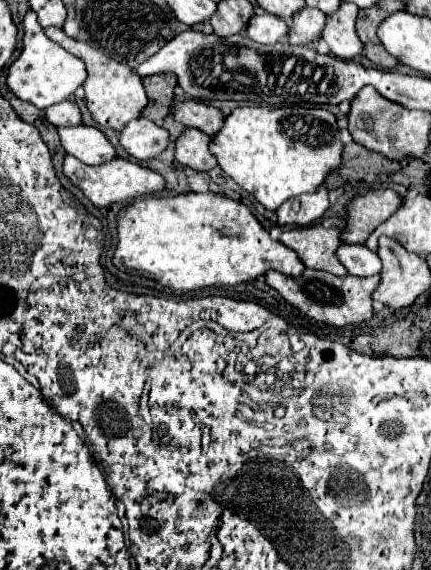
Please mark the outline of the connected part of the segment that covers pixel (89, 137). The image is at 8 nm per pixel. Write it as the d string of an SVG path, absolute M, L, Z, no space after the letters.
M81 124L81 126L59 128L59 136L61 136L61 146L65 148L65 152L79 158L81 162L89 166L103 164L117 158L117 150L107 140L107 136L93 126Z

